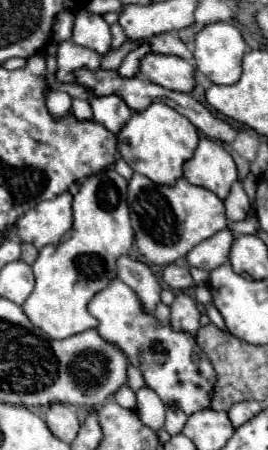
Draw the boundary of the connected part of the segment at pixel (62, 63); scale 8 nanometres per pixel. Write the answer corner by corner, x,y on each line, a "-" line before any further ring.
63,41
57,51
57,79
63,83
73,81
73,73
81,67
97,69
101,65
101,55
93,49
85,49
73,41

